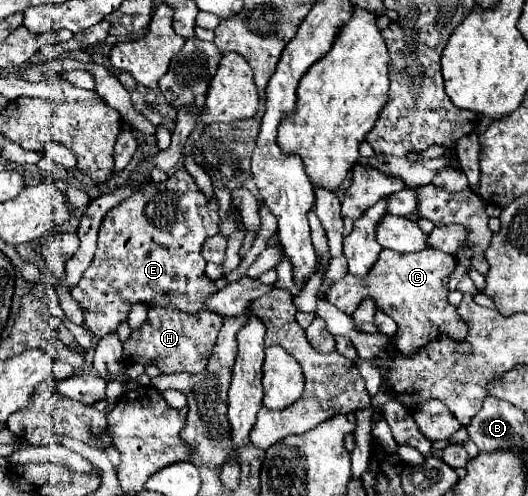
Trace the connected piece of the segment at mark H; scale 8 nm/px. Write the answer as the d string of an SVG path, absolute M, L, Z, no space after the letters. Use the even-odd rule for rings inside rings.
M151 307L147 321L123 343L125 363L157 365L163 373L199 373L205 369L223 318L210 311L185 313L172 307Z

